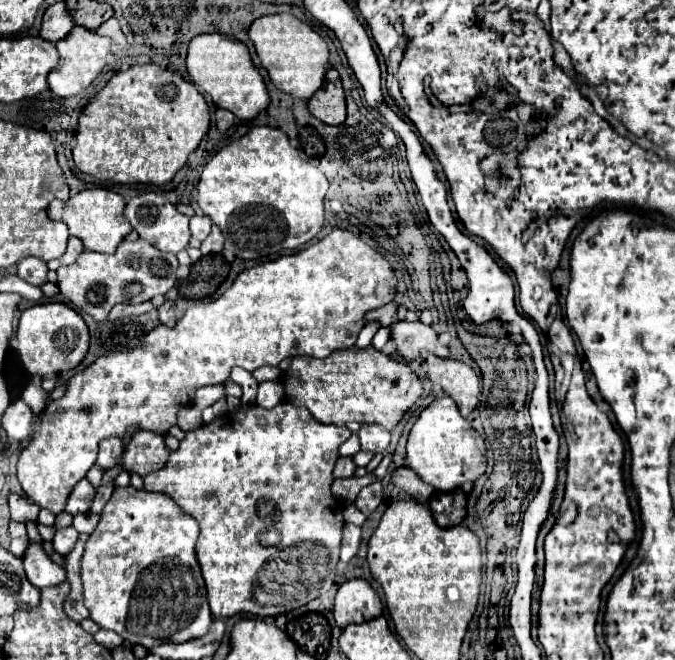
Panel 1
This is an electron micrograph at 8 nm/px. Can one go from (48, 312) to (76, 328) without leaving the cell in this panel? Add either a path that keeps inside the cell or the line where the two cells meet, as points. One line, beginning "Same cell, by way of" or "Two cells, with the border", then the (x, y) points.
Same cell, by way of (62, 321)

